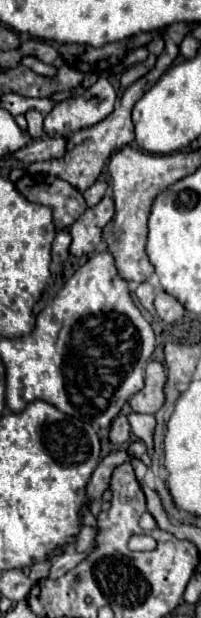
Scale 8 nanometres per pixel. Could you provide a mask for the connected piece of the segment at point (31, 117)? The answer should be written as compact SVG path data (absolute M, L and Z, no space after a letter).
M26 111L26 121L28 121L28 131L34 139L40 139L44 137L42 133L42 119L44 115L40 111Z

